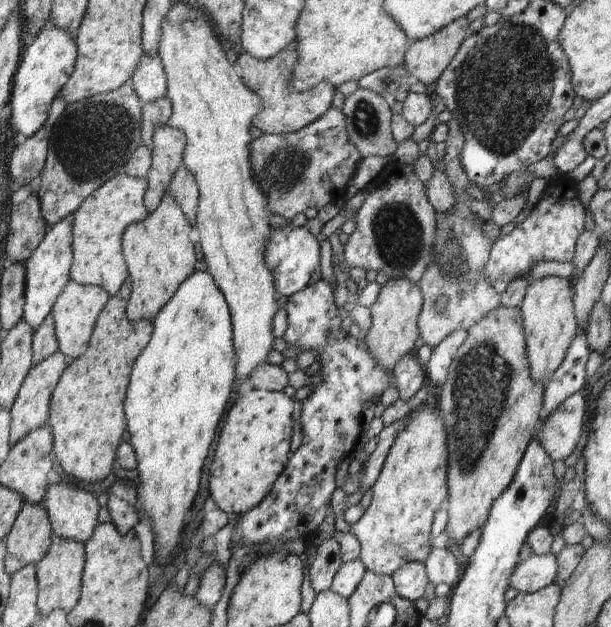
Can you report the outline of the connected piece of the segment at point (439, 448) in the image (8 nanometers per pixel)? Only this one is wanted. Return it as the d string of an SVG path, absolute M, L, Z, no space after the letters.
M426 404L423 407L418 407L415 411L412 411L407 418L408 422L399 430L395 441L392 443L390 450L387 452L384 464L382 465L380 474L376 479L376 482L371 486L372 489L372 500L367 510L360 515L360 519L351 525L350 532L356 535L356 538L361 544L360 560L364 563L364 566L368 571L372 571L378 574L390 575L400 568L400 565L406 564L407 562L421 562L425 563L428 553L431 551L432 545L430 546L430 529L432 526L432 520L434 514L439 509L445 508L448 504L448 485L447 485L447 474L448 474L448 449L447 449L447 432L446 427L443 423L443 417L440 413L435 411L436 408L430 407Z

